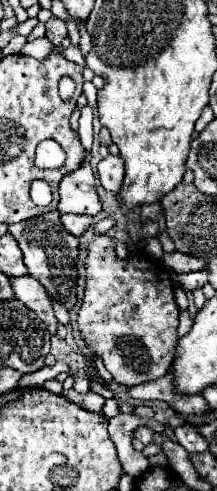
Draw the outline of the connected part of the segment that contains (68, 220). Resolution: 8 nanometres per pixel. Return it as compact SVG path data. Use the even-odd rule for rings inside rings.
M62 215L62 225L68 233L72 233L74 237L80 237L92 225L92 217L90 215Z

